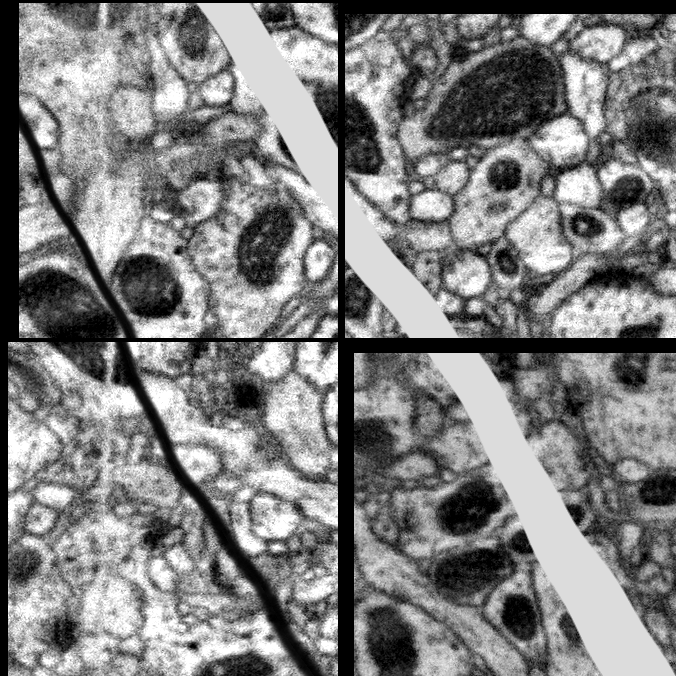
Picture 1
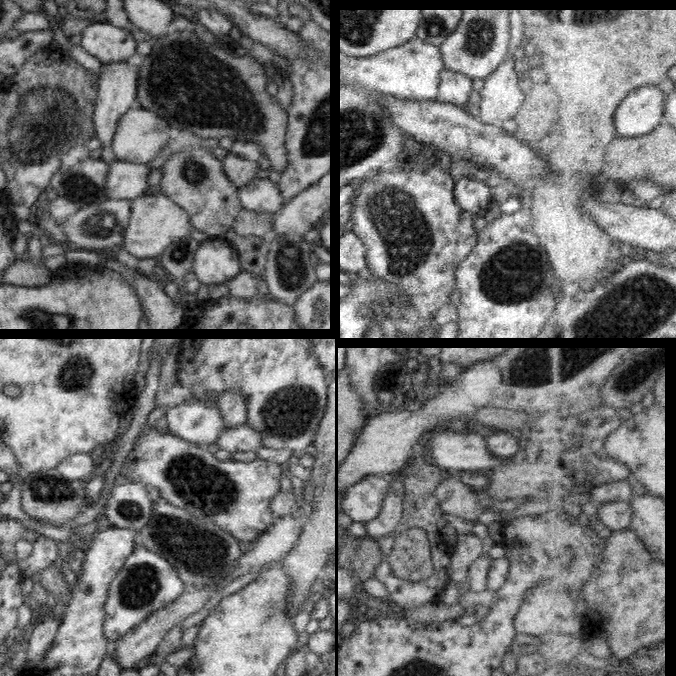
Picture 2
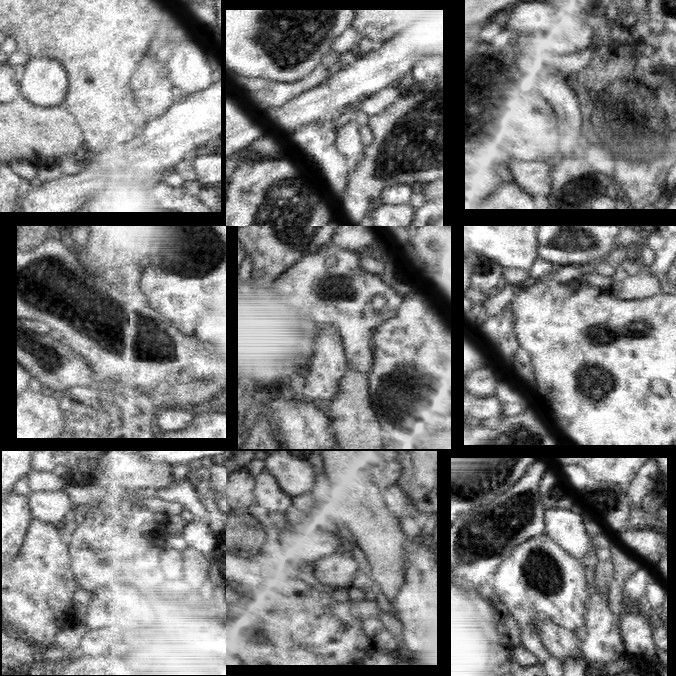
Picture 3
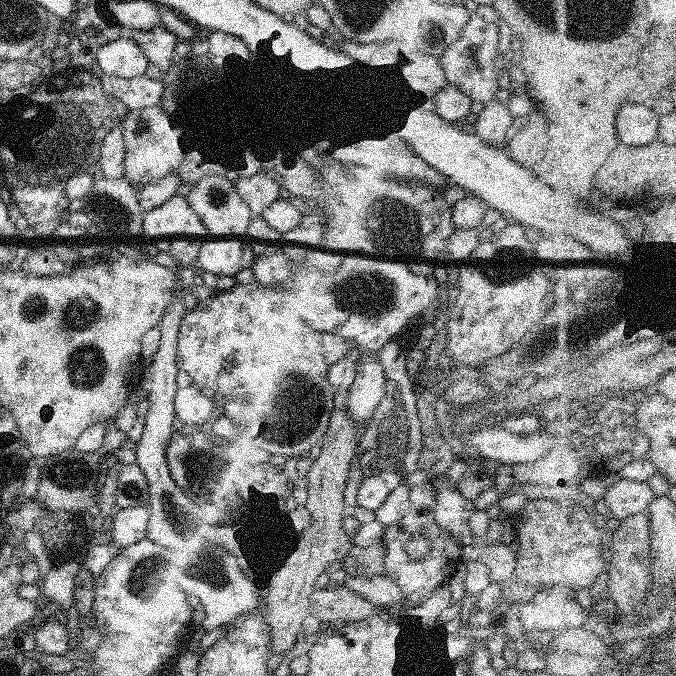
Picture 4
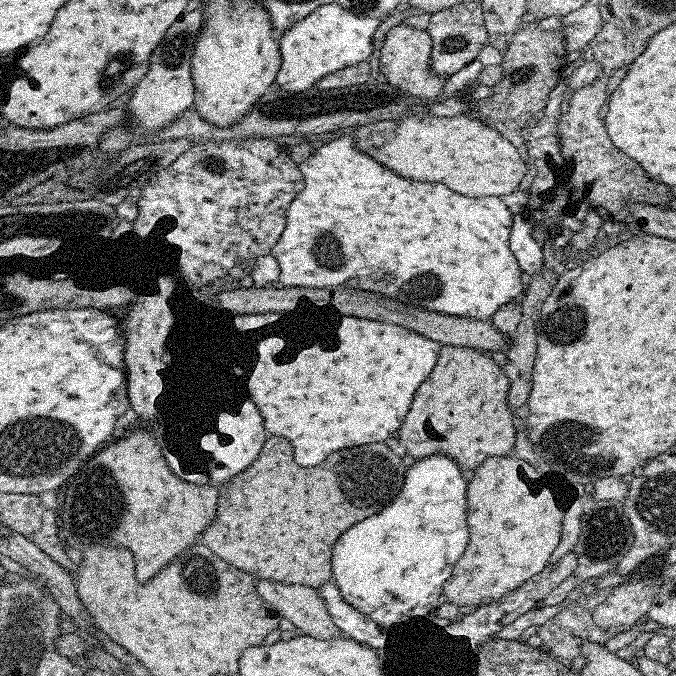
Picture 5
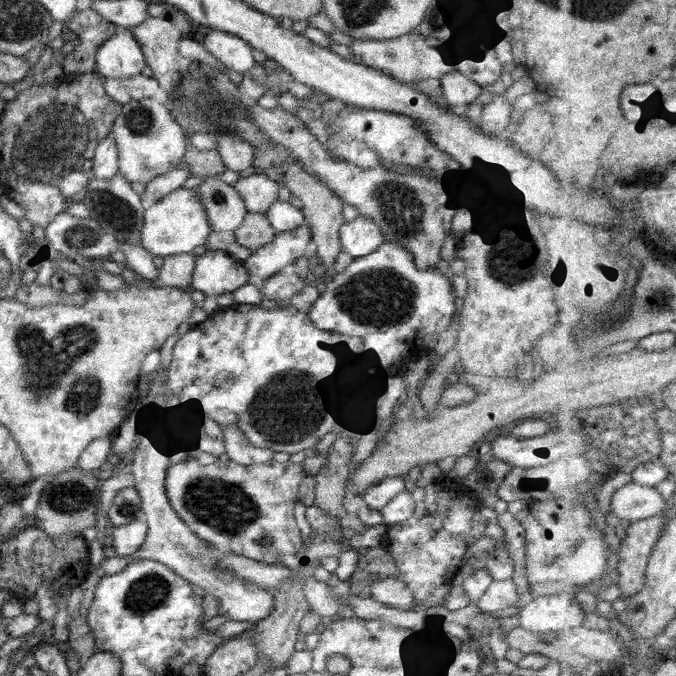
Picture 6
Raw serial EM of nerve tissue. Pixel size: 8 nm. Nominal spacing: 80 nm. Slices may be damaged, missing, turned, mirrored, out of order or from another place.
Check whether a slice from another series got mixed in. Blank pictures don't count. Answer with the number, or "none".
5

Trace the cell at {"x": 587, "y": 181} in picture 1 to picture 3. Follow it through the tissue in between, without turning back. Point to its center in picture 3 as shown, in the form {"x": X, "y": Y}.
{"x": 536, "y": 178}

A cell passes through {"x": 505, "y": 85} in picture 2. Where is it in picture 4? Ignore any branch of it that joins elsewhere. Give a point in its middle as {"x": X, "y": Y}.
{"x": 492, "y": 124}

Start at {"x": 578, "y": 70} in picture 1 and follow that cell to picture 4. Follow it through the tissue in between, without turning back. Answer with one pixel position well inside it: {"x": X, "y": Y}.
{"x": 110, "y": 158}

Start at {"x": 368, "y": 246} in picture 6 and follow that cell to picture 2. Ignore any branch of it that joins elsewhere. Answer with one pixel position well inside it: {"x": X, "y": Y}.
{"x": 346, "y": 255}

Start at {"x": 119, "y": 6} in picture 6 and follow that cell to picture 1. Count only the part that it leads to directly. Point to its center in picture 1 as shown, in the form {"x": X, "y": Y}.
{"x": 546, "y": 24}

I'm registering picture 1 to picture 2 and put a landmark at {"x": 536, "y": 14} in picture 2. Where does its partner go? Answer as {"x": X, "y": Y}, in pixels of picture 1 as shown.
{"x": 134, "y": 22}

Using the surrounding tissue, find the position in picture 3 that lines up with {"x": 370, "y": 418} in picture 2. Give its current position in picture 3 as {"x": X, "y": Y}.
{"x": 316, "y": 401}

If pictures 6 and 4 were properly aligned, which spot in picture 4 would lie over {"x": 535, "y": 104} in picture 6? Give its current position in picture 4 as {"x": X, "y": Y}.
{"x": 531, "y": 125}

